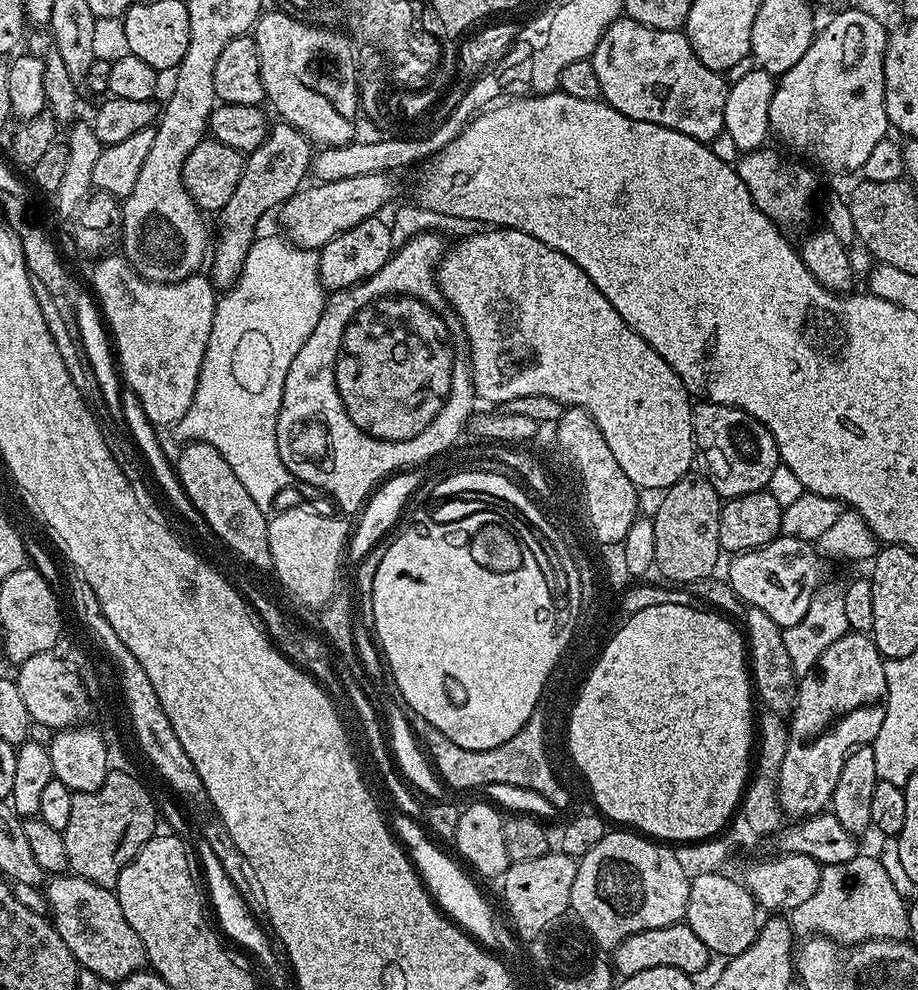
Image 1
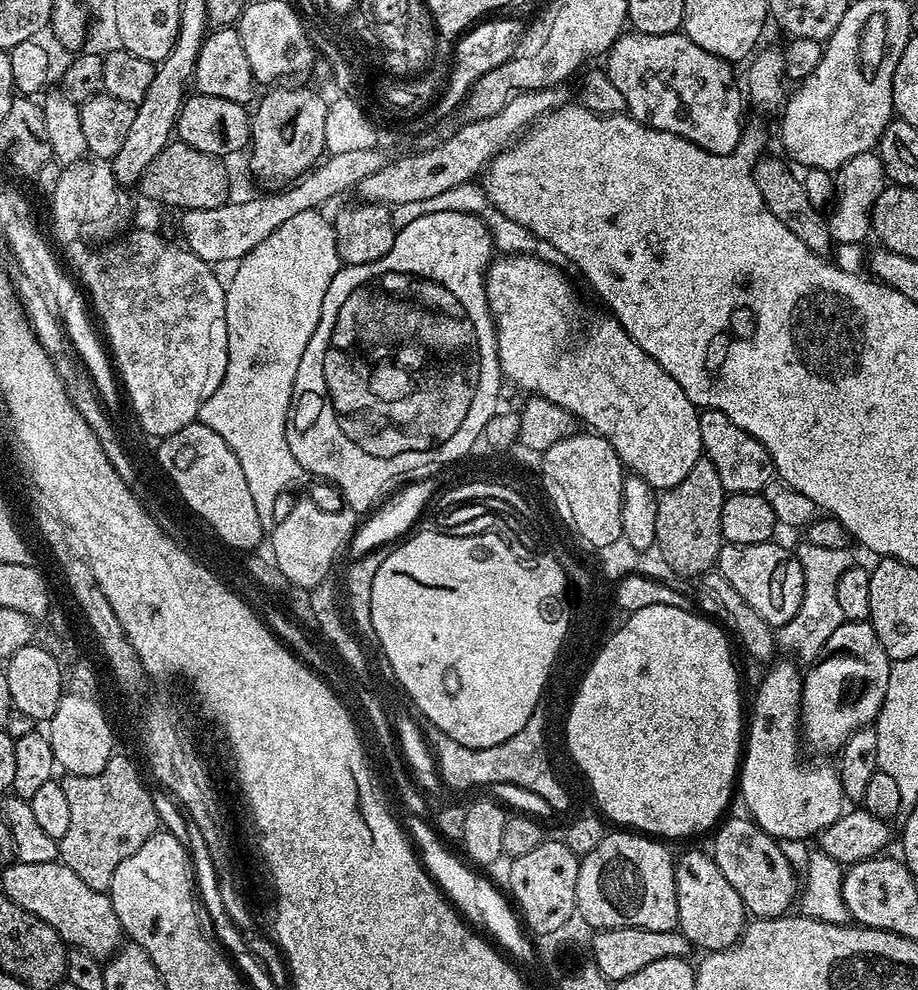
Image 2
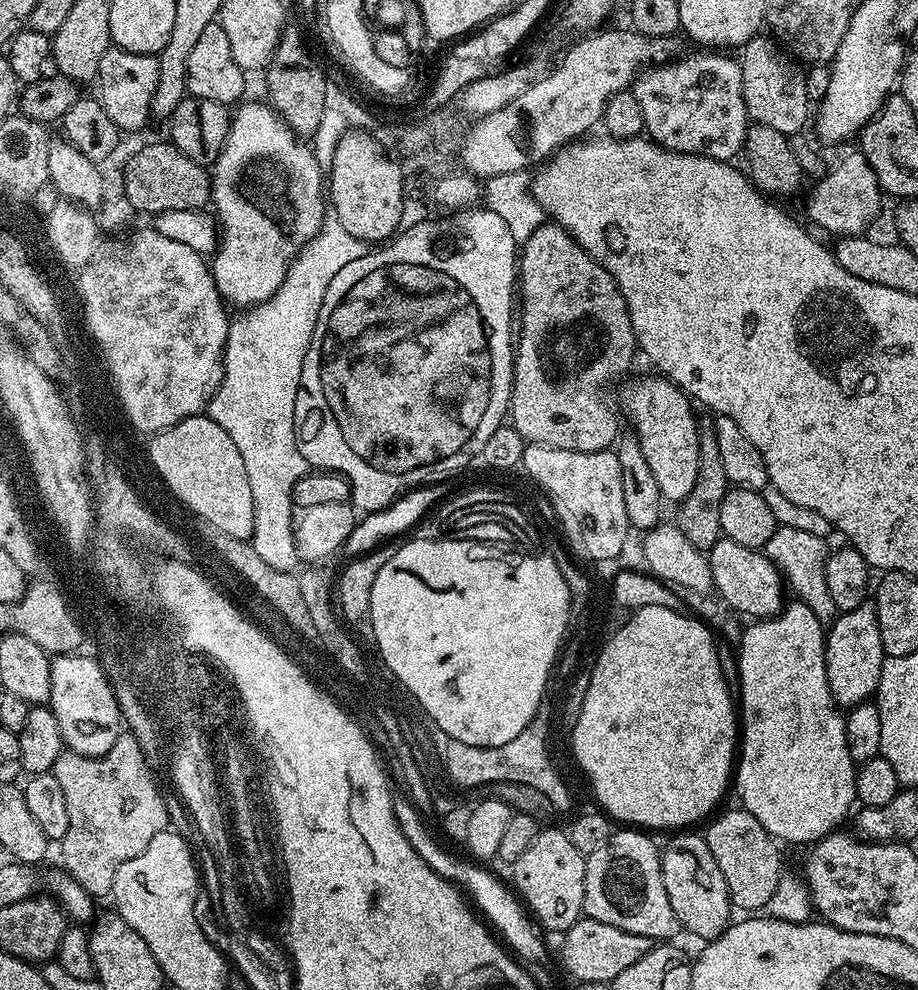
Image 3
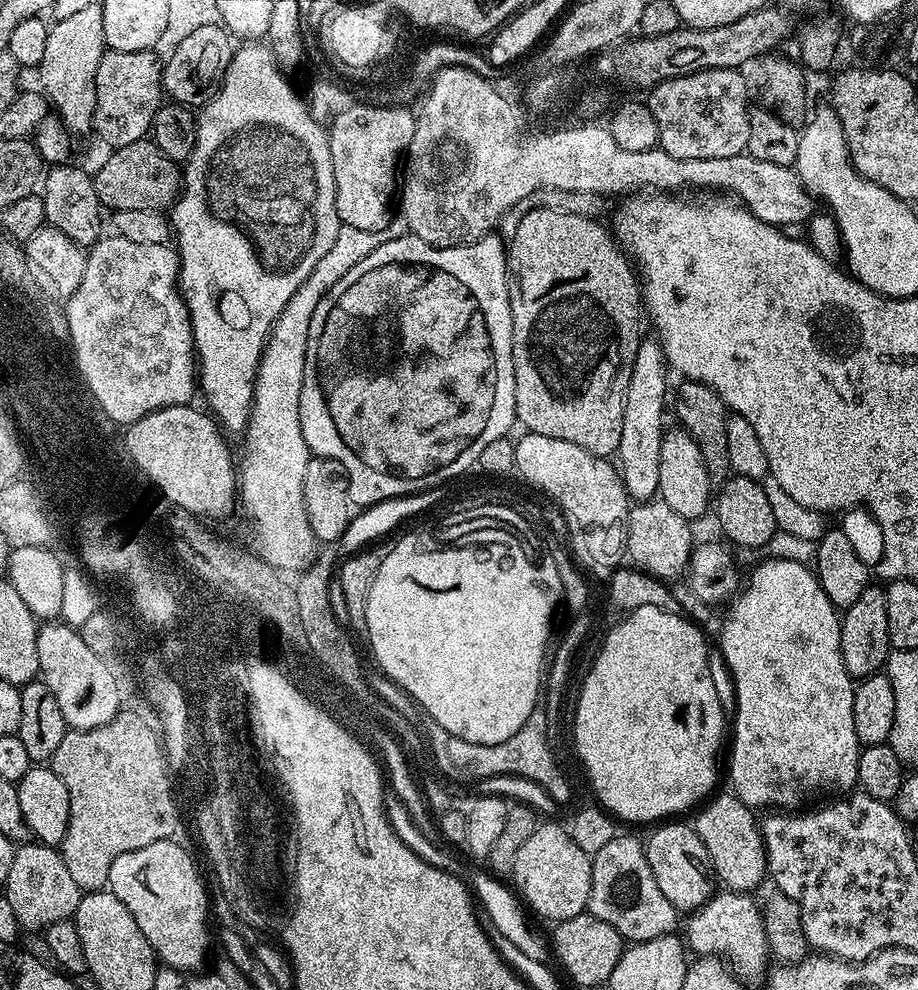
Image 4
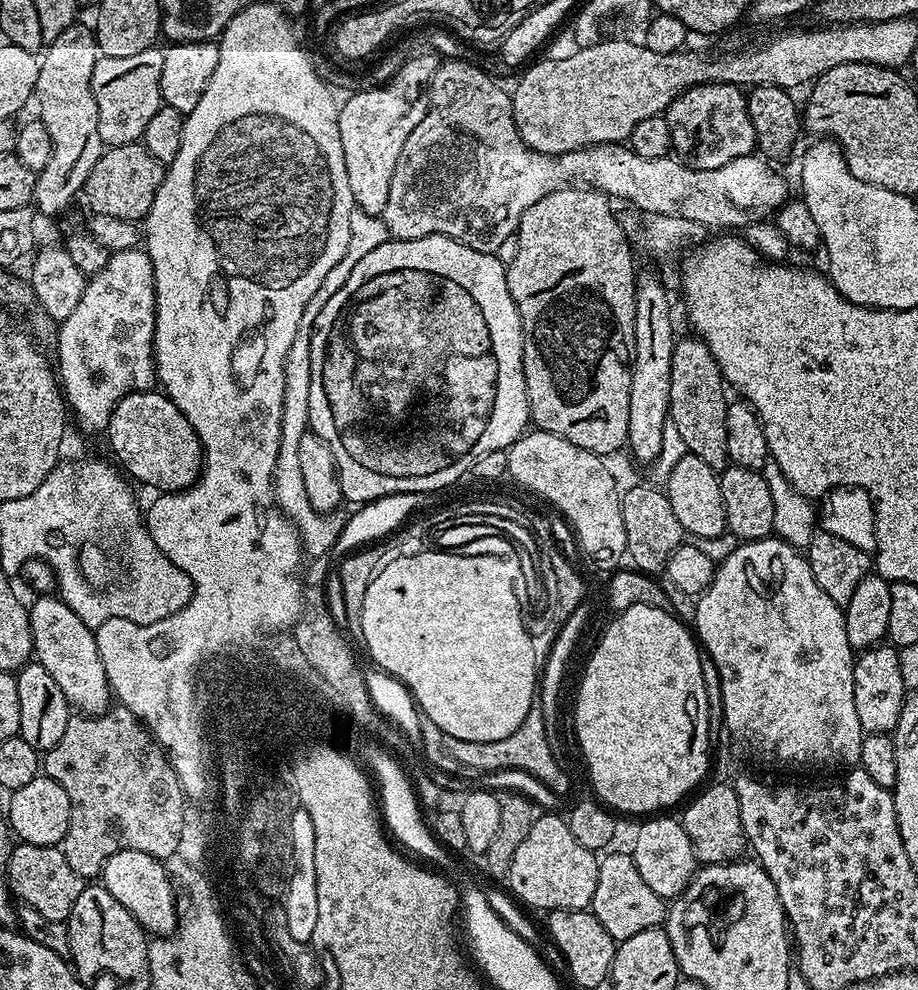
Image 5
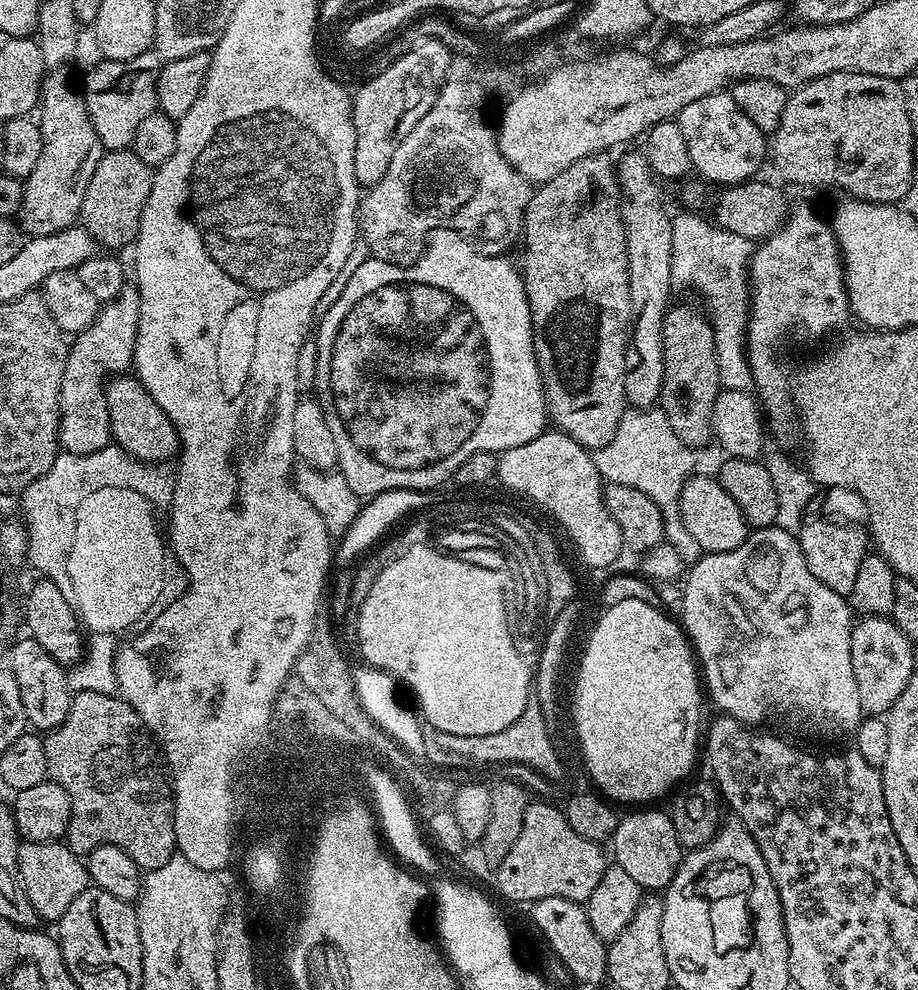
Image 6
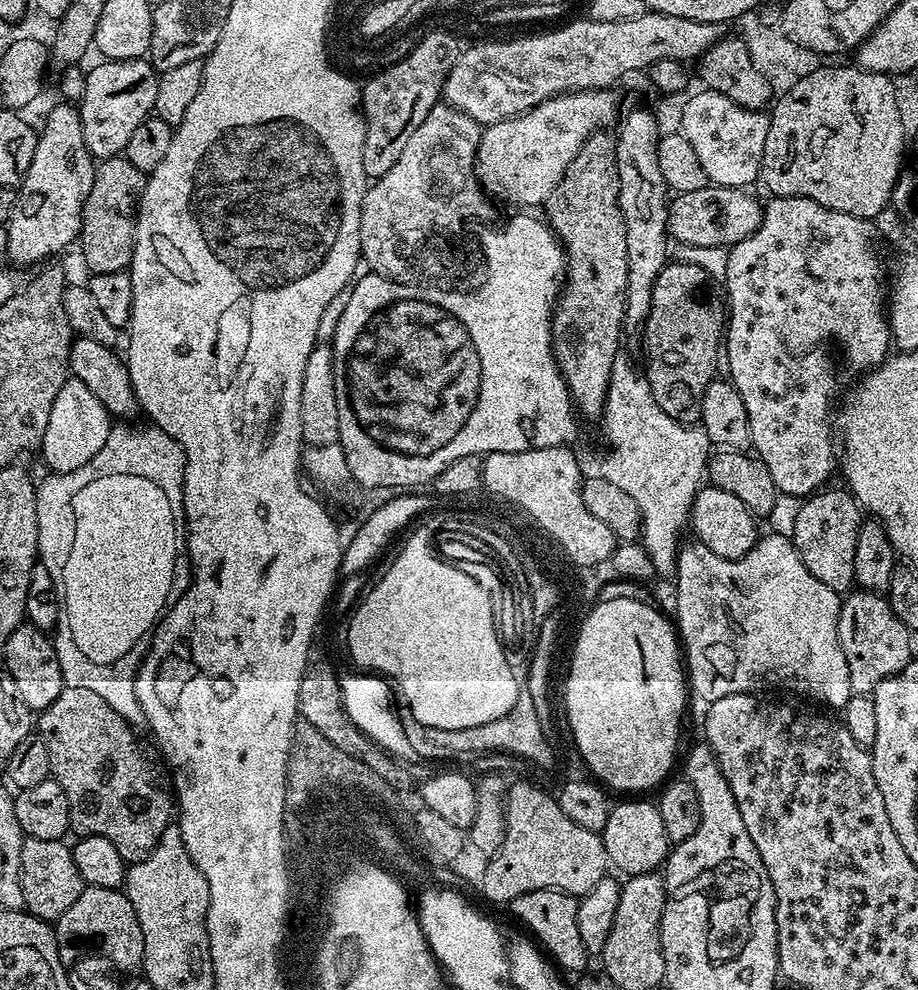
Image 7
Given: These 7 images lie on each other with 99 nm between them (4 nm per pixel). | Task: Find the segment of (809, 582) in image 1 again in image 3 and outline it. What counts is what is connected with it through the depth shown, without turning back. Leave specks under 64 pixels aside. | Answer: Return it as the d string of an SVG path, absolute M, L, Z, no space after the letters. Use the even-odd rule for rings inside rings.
M722 538L713 548L707 549L706 555L715 595L723 603L730 605L744 618L771 618L780 615L786 604L786 584L779 568L768 560L763 551L738 546L738 542Z

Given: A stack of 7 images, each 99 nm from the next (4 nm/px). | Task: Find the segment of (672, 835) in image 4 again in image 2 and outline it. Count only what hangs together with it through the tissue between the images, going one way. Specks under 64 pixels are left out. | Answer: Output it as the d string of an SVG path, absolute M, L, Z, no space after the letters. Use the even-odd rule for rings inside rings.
M684 852L675 857L674 882L676 883L676 923L689 945L704 948L705 953L726 950L740 941L746 927L746 913L742 898L726 882L722 870L711 855L704 852Z

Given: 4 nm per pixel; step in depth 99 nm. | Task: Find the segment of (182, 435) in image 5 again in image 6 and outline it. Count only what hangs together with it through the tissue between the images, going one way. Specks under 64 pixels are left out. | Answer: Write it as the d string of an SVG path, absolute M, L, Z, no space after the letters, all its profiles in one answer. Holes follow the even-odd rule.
M116 374L104 385L106 394L106 410L108 421L112 427L111 439L115 447L127 452L136 460L145 464L163 465L163 460L168 460L179 453L180 435L176 432L174 422L166 418L166 410L150 398L148 391L142 386L142 382L132 374Z

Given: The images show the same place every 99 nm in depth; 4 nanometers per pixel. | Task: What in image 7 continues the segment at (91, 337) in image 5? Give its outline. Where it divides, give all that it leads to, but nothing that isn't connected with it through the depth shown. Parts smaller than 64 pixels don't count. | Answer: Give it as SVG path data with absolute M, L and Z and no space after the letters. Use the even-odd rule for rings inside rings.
M75 378L65 380L62 390L58 390L54 398L54 406L50 406L50 418L46 422L46 430L38 449L39 455L44 455L44 460L48 463L47 471L52 474L73 472L86 466L86 462L90 462L90 458L102 450L109 427L108 411L102 402L98 402L90 386Z

